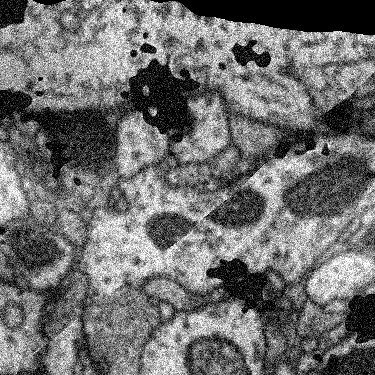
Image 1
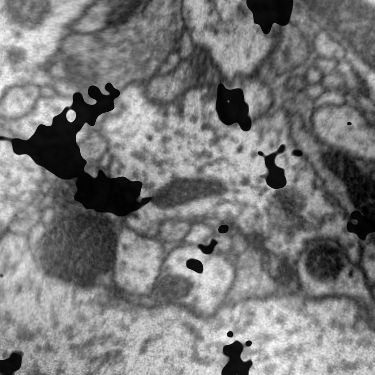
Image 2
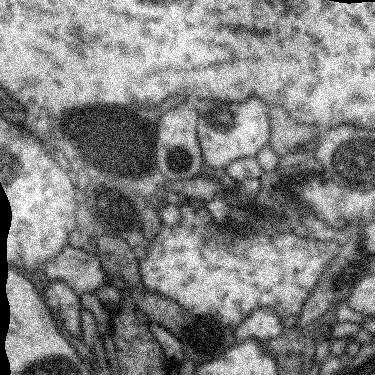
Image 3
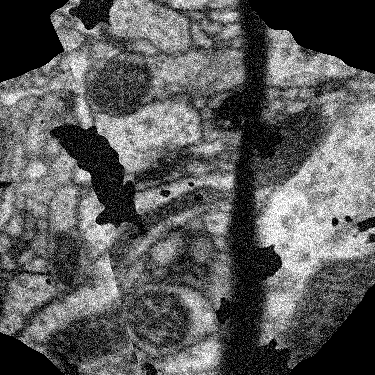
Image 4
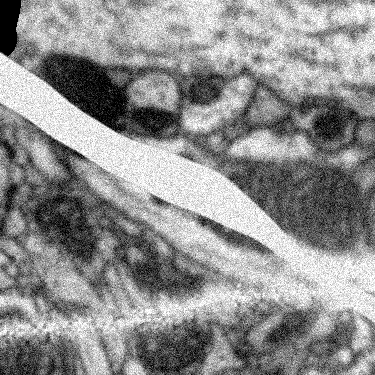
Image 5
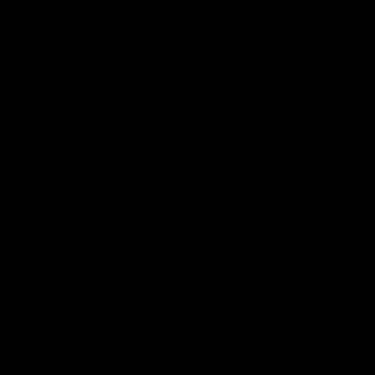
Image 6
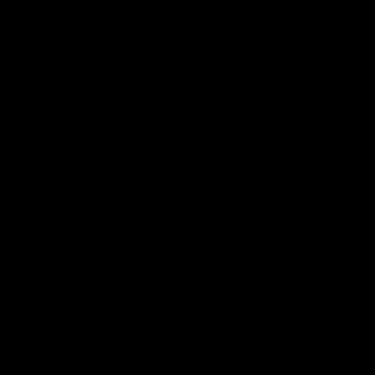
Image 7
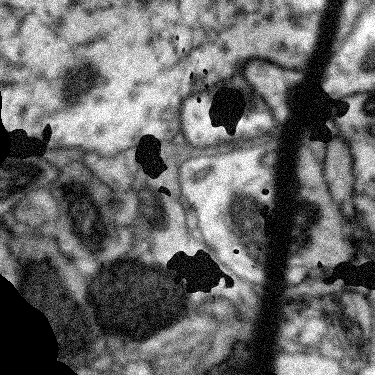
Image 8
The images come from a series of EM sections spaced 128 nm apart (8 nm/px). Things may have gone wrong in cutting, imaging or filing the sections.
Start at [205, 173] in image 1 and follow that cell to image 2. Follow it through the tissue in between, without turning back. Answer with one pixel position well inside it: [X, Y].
[173, 230]

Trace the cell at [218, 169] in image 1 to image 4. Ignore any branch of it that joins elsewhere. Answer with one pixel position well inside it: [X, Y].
[215, 221]

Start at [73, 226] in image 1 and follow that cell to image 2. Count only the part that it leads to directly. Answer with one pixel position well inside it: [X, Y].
[89, 151]

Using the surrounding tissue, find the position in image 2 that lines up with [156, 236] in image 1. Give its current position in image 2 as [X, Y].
[173, 184]

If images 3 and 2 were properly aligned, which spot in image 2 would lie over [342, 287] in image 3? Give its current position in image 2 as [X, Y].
[310, 132]

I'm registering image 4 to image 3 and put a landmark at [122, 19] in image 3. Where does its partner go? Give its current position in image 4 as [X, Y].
[338, 241]

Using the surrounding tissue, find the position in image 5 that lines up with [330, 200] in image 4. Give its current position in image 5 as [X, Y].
[76, 13]

